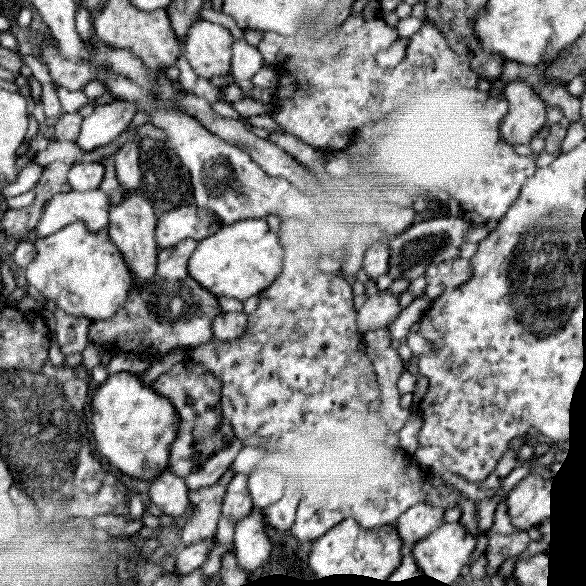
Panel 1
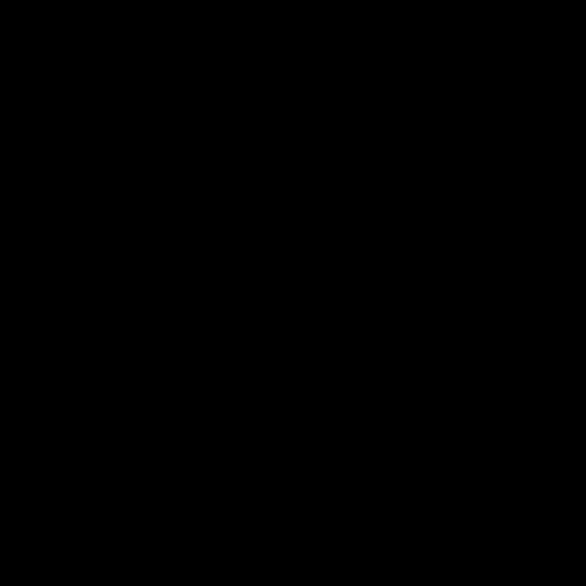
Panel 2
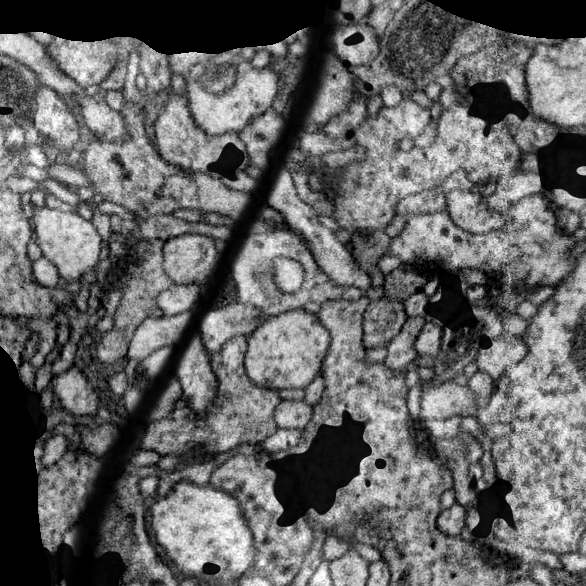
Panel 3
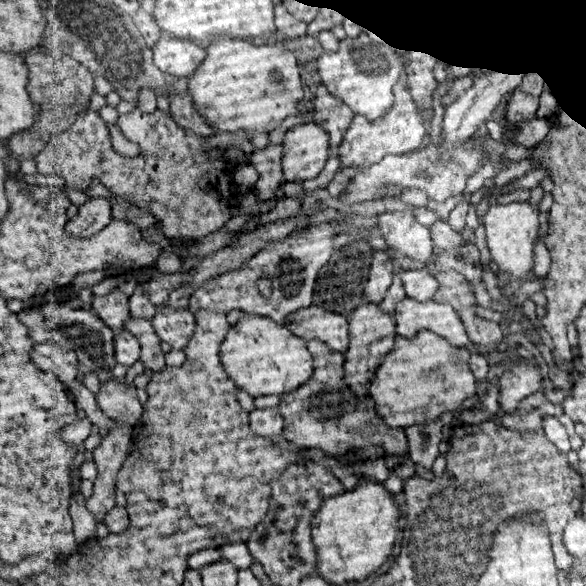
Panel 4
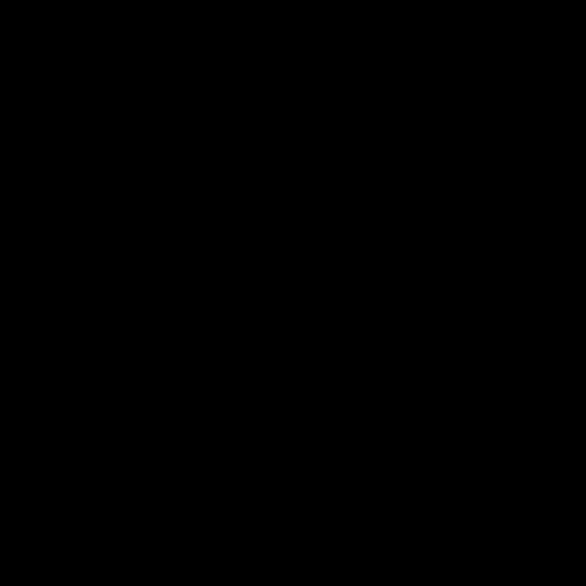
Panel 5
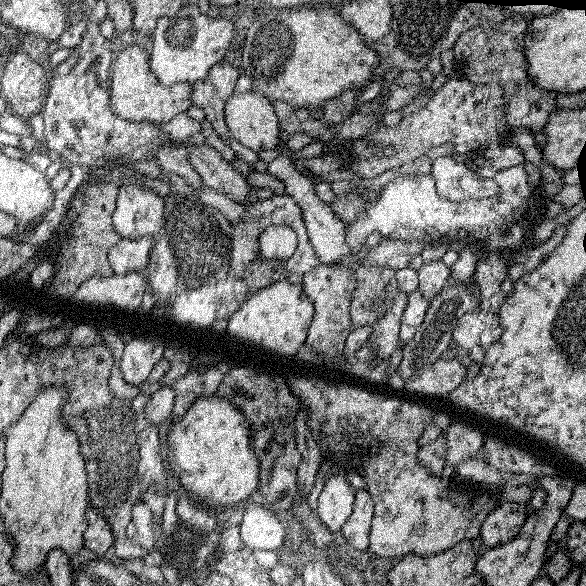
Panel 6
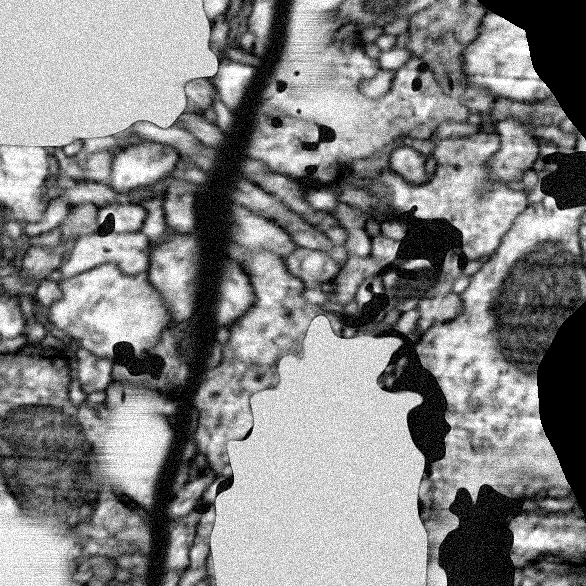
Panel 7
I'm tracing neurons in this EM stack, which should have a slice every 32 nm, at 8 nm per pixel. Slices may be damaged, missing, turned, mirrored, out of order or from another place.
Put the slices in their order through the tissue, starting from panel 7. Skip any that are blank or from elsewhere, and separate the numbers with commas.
7, 1, 4, 3, 6

